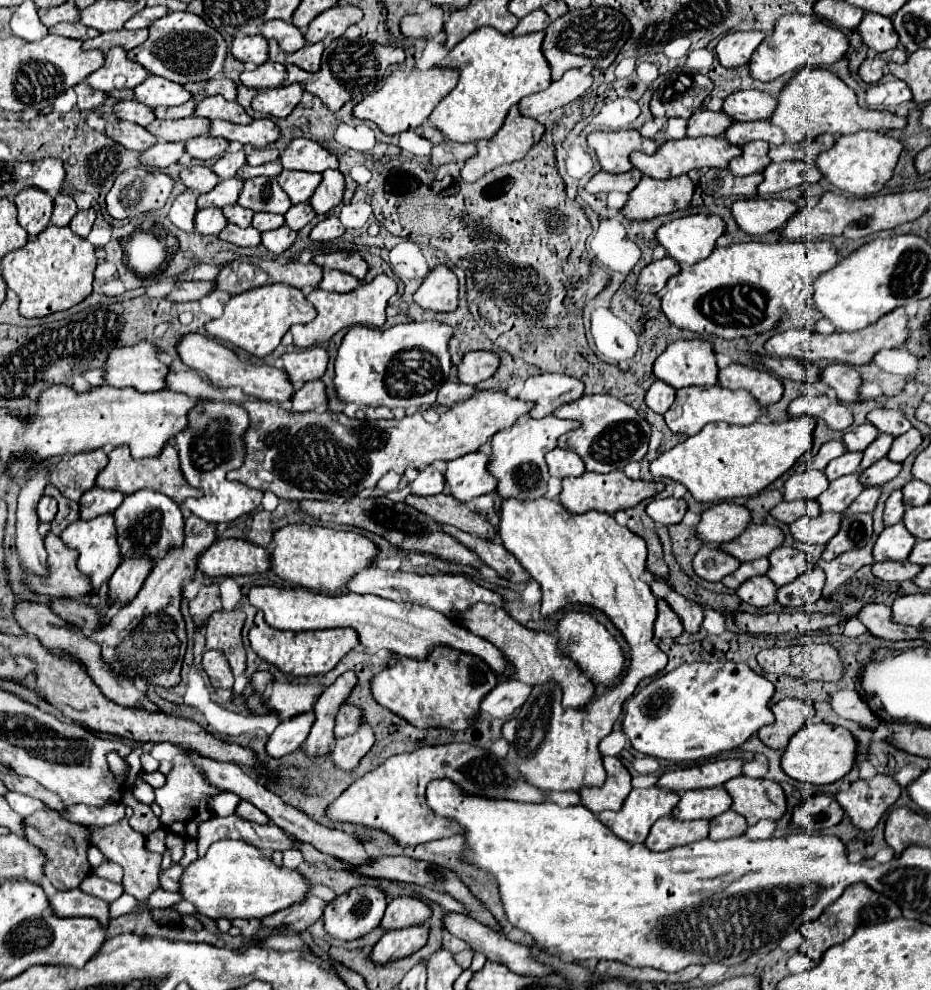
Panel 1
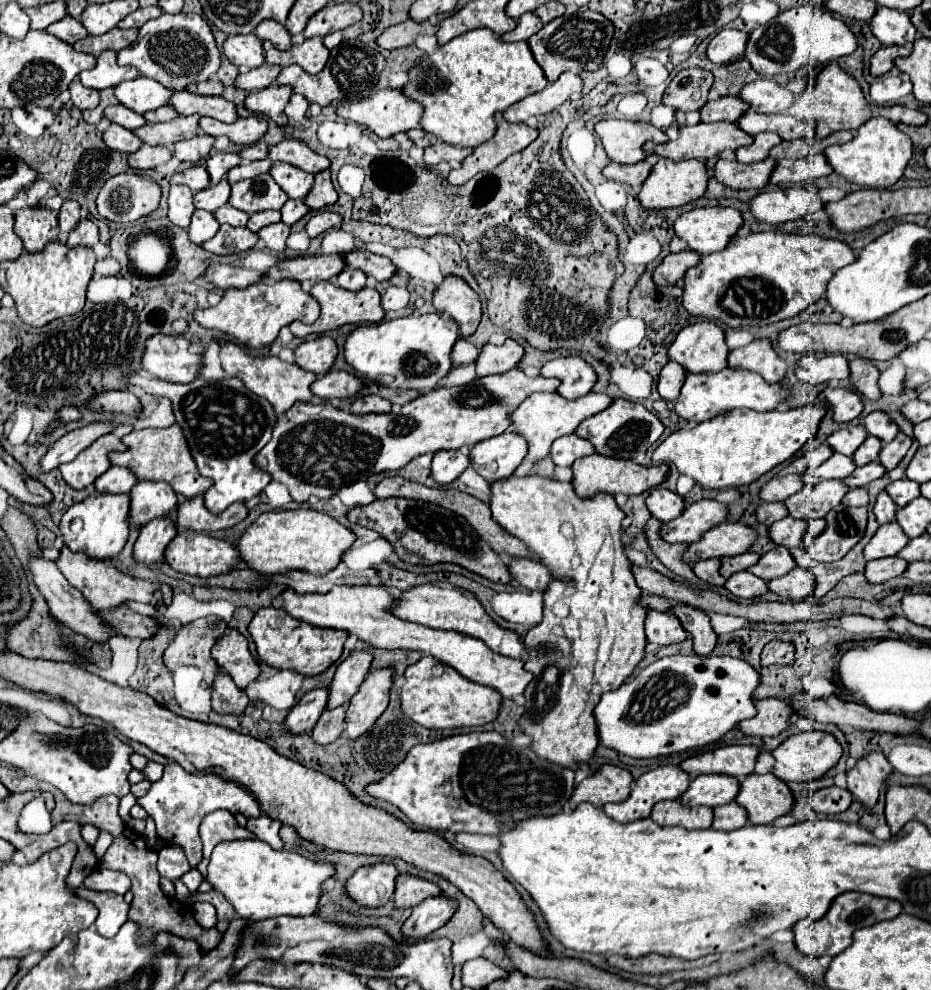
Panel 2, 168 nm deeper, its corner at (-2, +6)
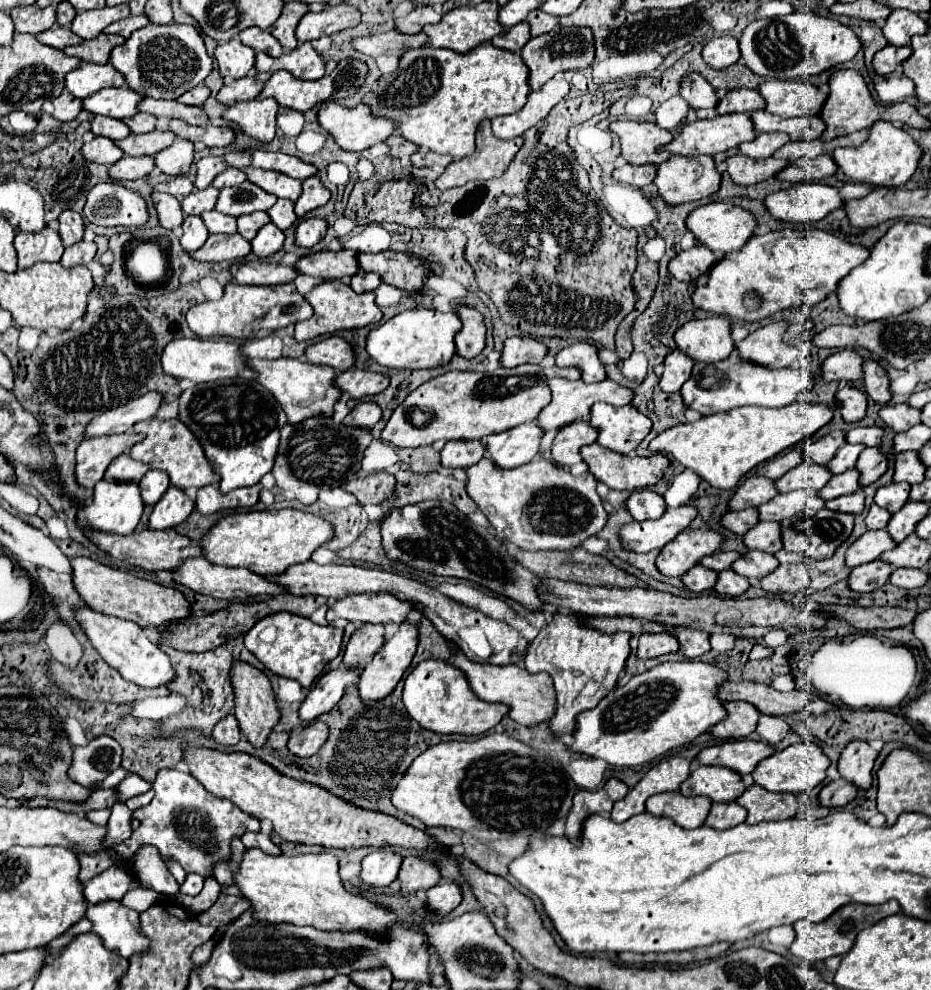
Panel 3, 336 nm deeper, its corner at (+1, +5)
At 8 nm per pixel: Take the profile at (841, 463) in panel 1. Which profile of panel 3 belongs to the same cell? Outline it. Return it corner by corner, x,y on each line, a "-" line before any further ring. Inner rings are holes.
803,462
803,464
795,466
793,470
789,470
781,480
777,480
775,486
779,488
779,492
791,492
791,490
799,490
799,488
821,490
821,486
825,486
831,476
833,474
827,466

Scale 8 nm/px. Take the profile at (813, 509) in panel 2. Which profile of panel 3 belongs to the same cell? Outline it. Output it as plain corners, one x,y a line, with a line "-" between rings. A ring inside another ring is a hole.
795,490
787,494
779,494
777,498
763,504
759,510
761,520
785,520
797,514
815,516
821,508
825,508
825,500
817,490

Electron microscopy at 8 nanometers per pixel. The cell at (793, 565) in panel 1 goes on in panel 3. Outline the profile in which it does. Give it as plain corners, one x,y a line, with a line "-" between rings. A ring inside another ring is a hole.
749,550
745,556
741,556
731,568
749,578
751,582
759,582
761,578
765,578
767,574
771,574
775,568
779,566
779,560
773,554
767,552
757,552
757,550

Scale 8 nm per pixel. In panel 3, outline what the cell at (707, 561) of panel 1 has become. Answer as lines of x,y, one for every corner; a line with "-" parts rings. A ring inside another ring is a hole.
697,564
695,568
691,568
687,574
683,574
683,582
685,582
685,588
691,590
691,592
703,592
703,590
709,590
715,586
717,582
717,572

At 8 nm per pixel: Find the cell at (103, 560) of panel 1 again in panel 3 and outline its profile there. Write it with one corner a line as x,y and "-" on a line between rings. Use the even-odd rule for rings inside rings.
101,480
95,484
91,502
83,504
77,510
77,524
83,530
97,530
97,532
111,532
111,534
131,534
143,514
143,502
137,484
119,484

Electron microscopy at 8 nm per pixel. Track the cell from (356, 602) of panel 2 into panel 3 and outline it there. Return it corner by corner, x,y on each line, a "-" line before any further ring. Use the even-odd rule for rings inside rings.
447,642
447,644
453,652
449,662
467,676
471,690
477,694
477,698
481,698
485,702
507,704
509,718
513,718
515,722
525,724
525,726
533,726
533,724
539,724
539,722
545,722
551,718
551,714
555,712
555,698
553,698
553,690
551,690
551,682
549,682
547,674
541,674
541,672
529,674
525,668
519,668
515,664
493,666
493,664
485,664
485,662
473,662
455,646
455,642

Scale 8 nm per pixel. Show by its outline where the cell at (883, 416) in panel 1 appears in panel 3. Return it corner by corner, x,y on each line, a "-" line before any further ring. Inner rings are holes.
857,426
847,432
847,442
849,444
865,444
865,446
879,446
883,438
883,428
879,426

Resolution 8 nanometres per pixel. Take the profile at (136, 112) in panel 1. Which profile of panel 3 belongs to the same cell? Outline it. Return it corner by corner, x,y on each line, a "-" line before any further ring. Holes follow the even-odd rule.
95,116
91,120
91,130
97,136
107,136
107,138
113,138
113,140
121,140
131,132
129,126
123,120
109,118
109,116

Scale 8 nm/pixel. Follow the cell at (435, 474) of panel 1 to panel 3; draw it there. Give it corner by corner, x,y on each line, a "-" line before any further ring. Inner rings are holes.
447,442
441,450
443,468
469,468
485,456
481,442

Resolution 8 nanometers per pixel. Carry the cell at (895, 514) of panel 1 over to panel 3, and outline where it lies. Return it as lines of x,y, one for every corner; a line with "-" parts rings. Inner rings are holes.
871,504
869,514
867,514
867,520
865,520
865,522
867,522
867,528
873,528
873,530
885,528
889,520
891,520
891,512
889,512
889,510
883,510
881,506

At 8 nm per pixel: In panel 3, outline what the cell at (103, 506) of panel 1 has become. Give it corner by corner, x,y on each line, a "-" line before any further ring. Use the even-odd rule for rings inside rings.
125,452
125,454
121,454
119,458
115,458
109,464
109,468
105,472
105,480
109,480
109,482
129,482
129,484
137,484
145,476
147,470
149,468
145,464
133,462
129,458
129,454

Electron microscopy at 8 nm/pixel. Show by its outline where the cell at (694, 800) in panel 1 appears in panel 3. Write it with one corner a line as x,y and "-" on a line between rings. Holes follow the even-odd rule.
699,766
681,784
683,796
707,796
711,802
733,802
743,790
741,774
723,766

